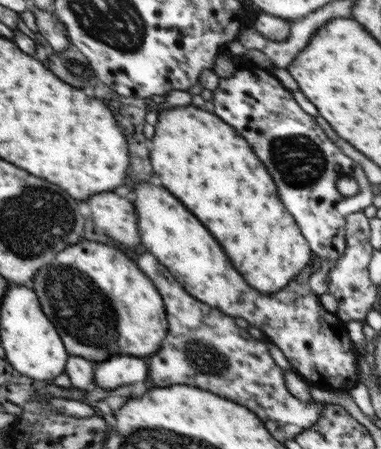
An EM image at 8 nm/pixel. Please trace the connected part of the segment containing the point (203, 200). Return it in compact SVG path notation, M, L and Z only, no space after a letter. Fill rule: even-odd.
M190 104L162 110L158 114L150 160L154 172L162 180L162 186L174 190L174 194L178 194L178 198L182 198L182 202L186 202L186 206L190 206L190 210L194 210L194 214L198 214L202 222L206 222L206 226L218 234L218 242L230 250L234 266L238 266L238 270L250 278L250 286L263 293L275 293L295 278L304 266L314 263L315 257L298 230L298 224L280 202L276 184L268 170L246 142L238 130L228 126L224 119Z

